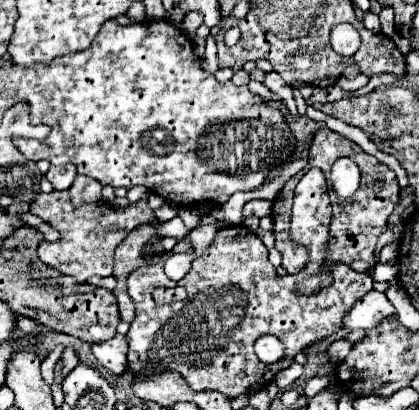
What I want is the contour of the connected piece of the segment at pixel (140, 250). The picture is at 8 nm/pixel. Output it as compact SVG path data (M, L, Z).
M157 221L153 225L141 225L129 233L129 237L117 247L115 253L115 271L113 277L117 279L115 297L119 301L119 313L121 321L131 323L135 317L135 305L133 299L127 293L127 277L131 271L135 271L141 265L153 265L157 259L165 253L161 245L161 235L157 233Z

